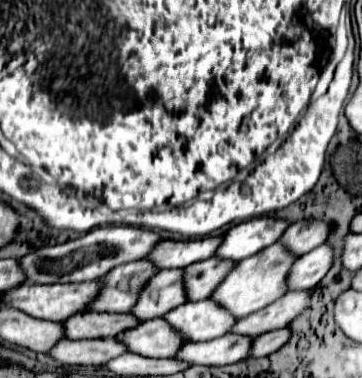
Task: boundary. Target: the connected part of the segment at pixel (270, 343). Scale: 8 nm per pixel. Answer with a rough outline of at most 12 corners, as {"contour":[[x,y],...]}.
{"contour":[[290,329],[254,337],[250,357],[266,357],[290,339]]}

